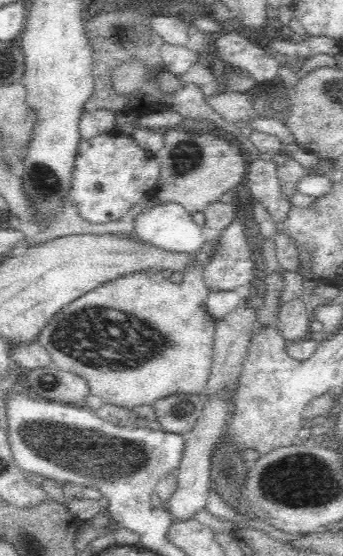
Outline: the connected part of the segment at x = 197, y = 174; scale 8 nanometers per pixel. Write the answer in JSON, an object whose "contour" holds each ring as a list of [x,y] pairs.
{"contour":[[[164,130],[164,146],[156,154],[162,176],[158,182],[158,190],[154,194],[160,204],[180,204],[190,216],[204,212],[210,204],[220,202],[220,198],[238,188],[238,184],[246,182],[250,160],[246,158],[246,150],[234,140],[228,142],[224,132],[184,132],[184,130]]]}

